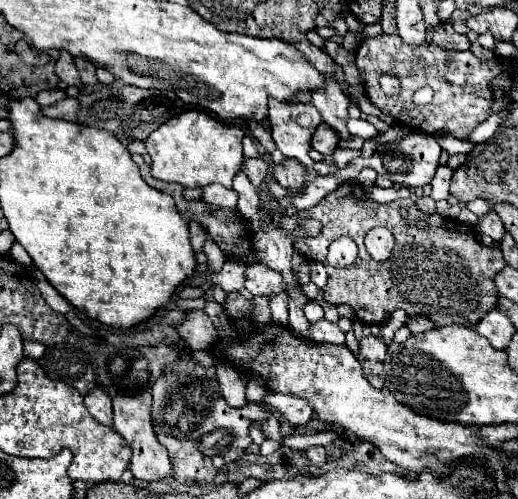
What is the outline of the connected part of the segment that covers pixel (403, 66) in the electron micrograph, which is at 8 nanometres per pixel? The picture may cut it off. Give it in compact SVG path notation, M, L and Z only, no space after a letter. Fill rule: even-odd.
M379 35L365 39L357 49L355 57L357 57L357 67L365 81L367 95L375 107L379 107L385 115L393 115L395 123L399 125L405 125L421 133L431 133L431 135L451 133L459 139L465 139L471 133L471 129L475 129L481 121L489 117L489 107L491 107L489 81L501 73L501 63L499 59L481 61L471 51L441 51L439 47L431 51L425 49L423 55L421 51L423 51L421 45L407 45L399 35ZM383 73L395 75L401 81L403 91L399 95L389 97L381 91L379 77ZM423 85L429 85L435 93L433 101L427 105L427 115L411 99L415 89Z

